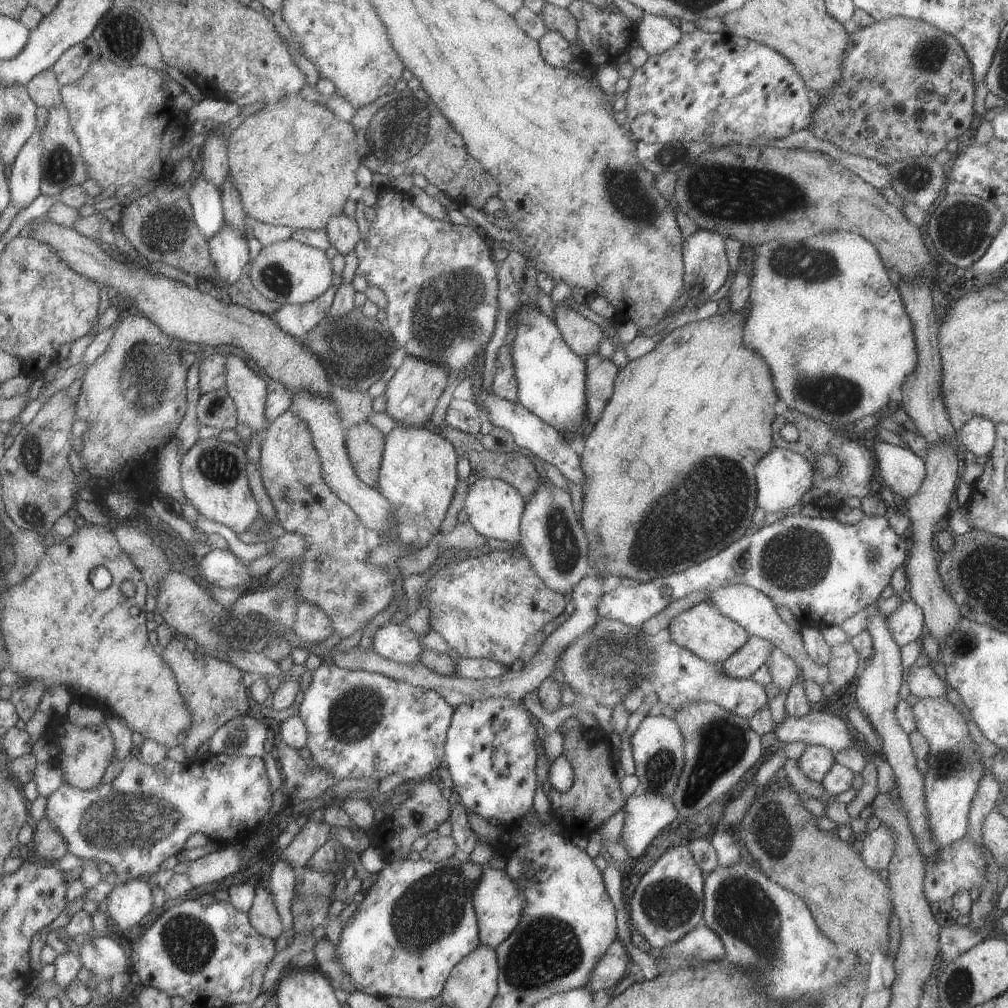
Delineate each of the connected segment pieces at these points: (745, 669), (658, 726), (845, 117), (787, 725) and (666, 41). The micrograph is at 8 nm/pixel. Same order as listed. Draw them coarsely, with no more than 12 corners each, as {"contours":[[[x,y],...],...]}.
{"contours":[[[750,636],[724,661],[732,678],[749,678],[772,654],[774,644]],[[647,715],[631,736],[635,794],[672,798],[685,766],[676,721]],[[904,16],[850,34],[810,128],[884,166],[974,120],[969,56]],[[816,710],[774,726],[781,744],[854,748],[846,722]],[[643,12],[635,25],[641,47],[658,56],[683,34],[671,19]]]}

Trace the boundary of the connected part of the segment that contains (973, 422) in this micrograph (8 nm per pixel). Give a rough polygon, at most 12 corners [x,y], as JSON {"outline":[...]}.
{"outline":[[974,416],[958,432],[962,449],[990,455],[997,441],[994,422]]}

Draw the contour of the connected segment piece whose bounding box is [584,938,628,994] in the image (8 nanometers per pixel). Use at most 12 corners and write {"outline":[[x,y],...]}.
{"outline":[[618,938],[584,986],[590,994],[620,982],[628,952]]}

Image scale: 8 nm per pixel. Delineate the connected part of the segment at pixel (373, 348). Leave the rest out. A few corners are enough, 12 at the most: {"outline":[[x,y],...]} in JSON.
{"outline":[[361,308],[304,335],[330,382],[366,393],[398,349]]}

